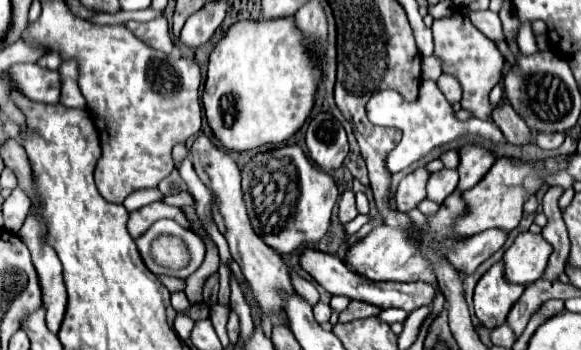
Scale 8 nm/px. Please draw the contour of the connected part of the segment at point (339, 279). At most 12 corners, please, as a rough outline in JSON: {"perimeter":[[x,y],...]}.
{"perimeter":[[305,248],[299,264],[333,296],[403,308],[431,304],[427,282],[373,282],[335,254]]}

